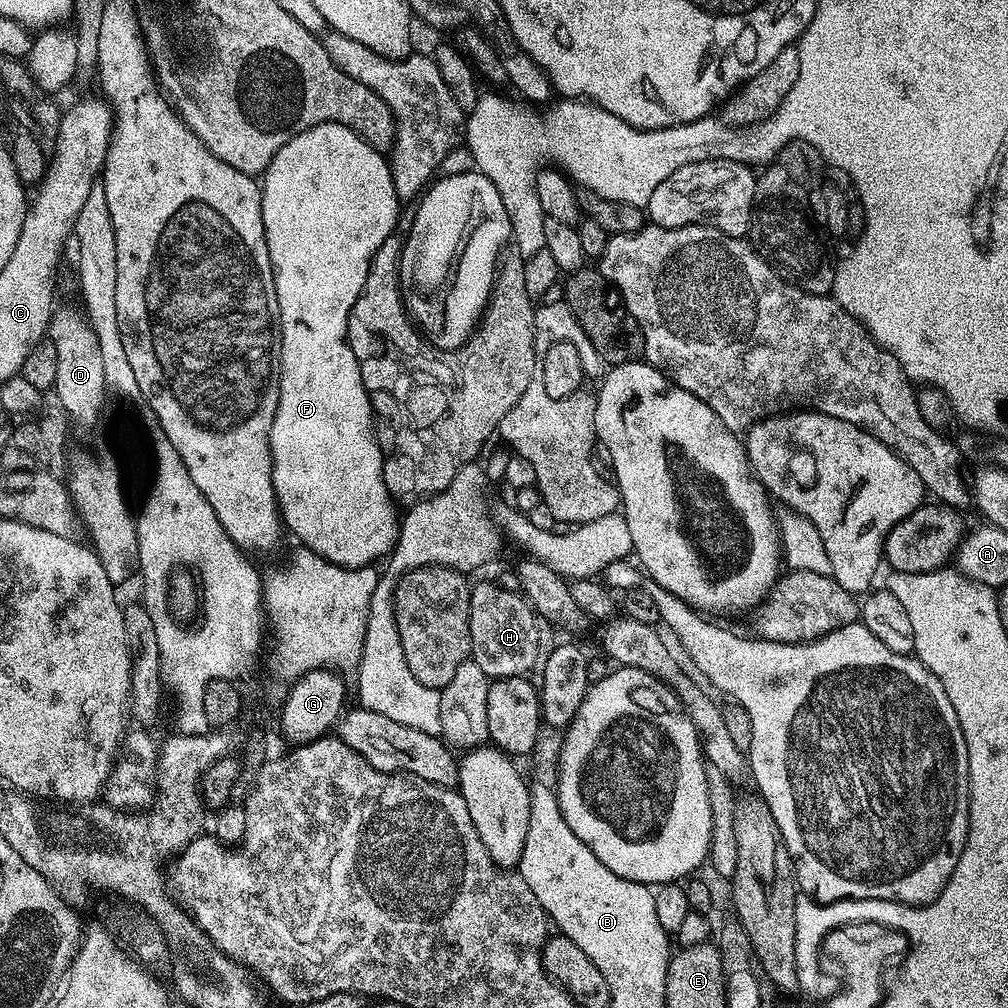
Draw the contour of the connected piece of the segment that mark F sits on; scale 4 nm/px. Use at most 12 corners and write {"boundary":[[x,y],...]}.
{"boundary":[[341,124],[262,173],[282,524],[343,568],[400,536],[348,316],[402,202]]}

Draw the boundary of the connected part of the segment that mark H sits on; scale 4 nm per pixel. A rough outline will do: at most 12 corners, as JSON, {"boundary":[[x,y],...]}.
{"boundary":[[471,587],[471,659],[490,680],[542,654],[521,593]]}

